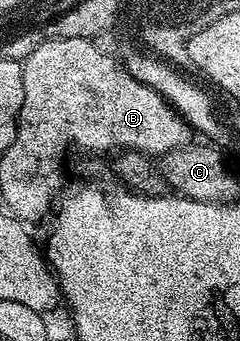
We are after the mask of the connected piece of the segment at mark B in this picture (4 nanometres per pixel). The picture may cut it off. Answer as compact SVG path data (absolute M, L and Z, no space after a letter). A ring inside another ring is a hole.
M52 39L40 43L40 47L36 47L36 51L32 51L32 55L28 55L25 61L21 62L22 74L24 75L24 103L28 107L33 105L44 105L48 107L50 118L59 116L68 116L68 118L76 121L87 120L96 127L104 128L110 132L110 137L118 145L123 145L121 148L126 151L133 151L135 153L145 153L147 155L161 155L168 152L169 149L178 149L180 146L187 144L191 140L190 133L192 134L191 126L188 124L185 117L170 104L169 101L158 94L152 87L148 87L144 83L140 83L126 70L125 64L117 56L109 57L102 55L96 48L93 47L92 41L85 41L84 39Z

